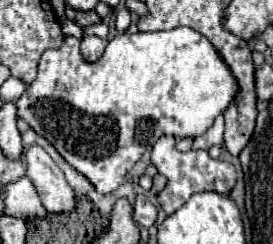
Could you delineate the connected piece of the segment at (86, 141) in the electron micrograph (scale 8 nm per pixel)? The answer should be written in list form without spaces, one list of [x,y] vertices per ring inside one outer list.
[[[189,27],[153,33],[121,33],[107,43],[105,53],[95,63],[81,57],[79,39],[65,37],[61,47],[47,49],[41,55],[39,75],[17,101],[17,115],[23,117],[37,135],[45,137],[75,171],[85,175],[99,193],[111,193],[121,185],[145,149],[159,137],[173,135],[181,139],[205,133],[235,95],[237,83],[229,67],[213,45]]]

